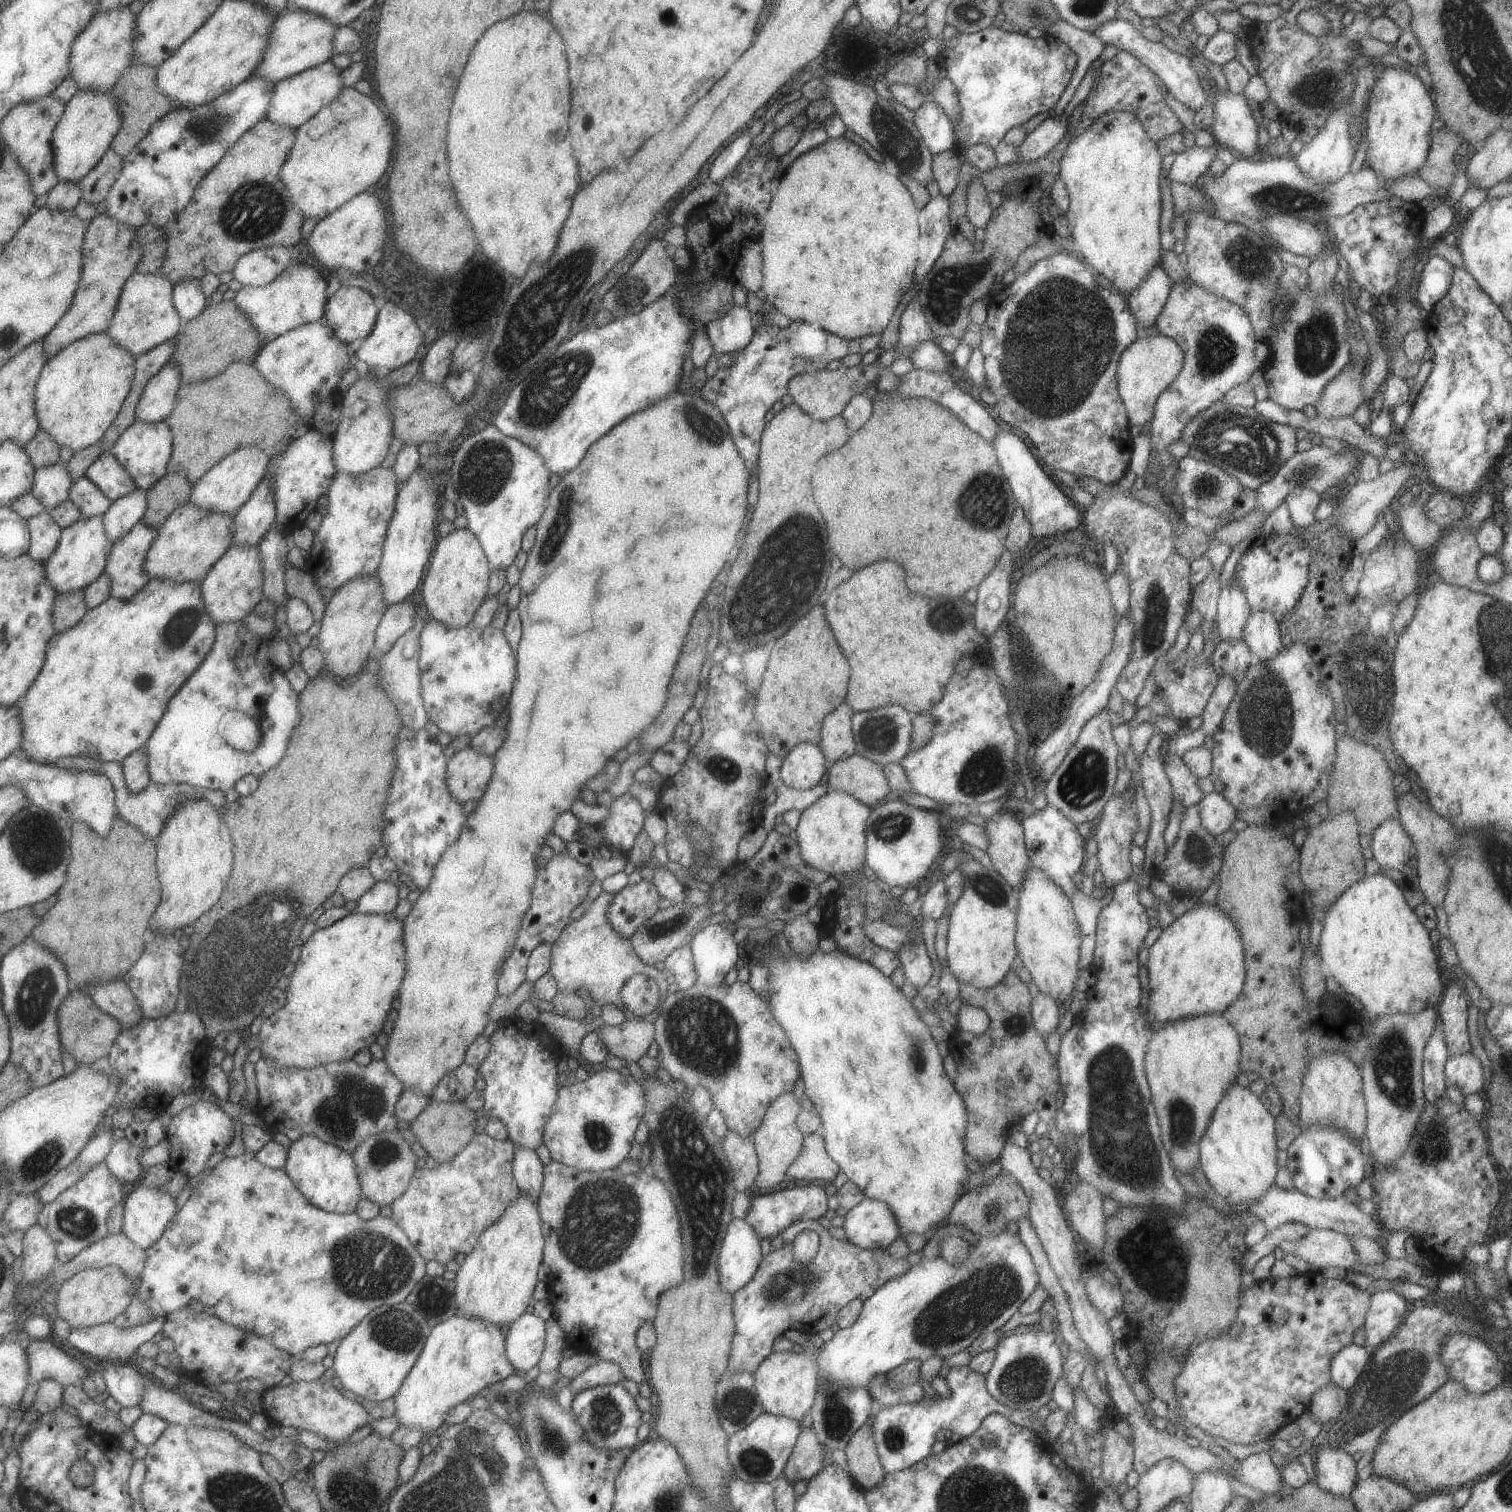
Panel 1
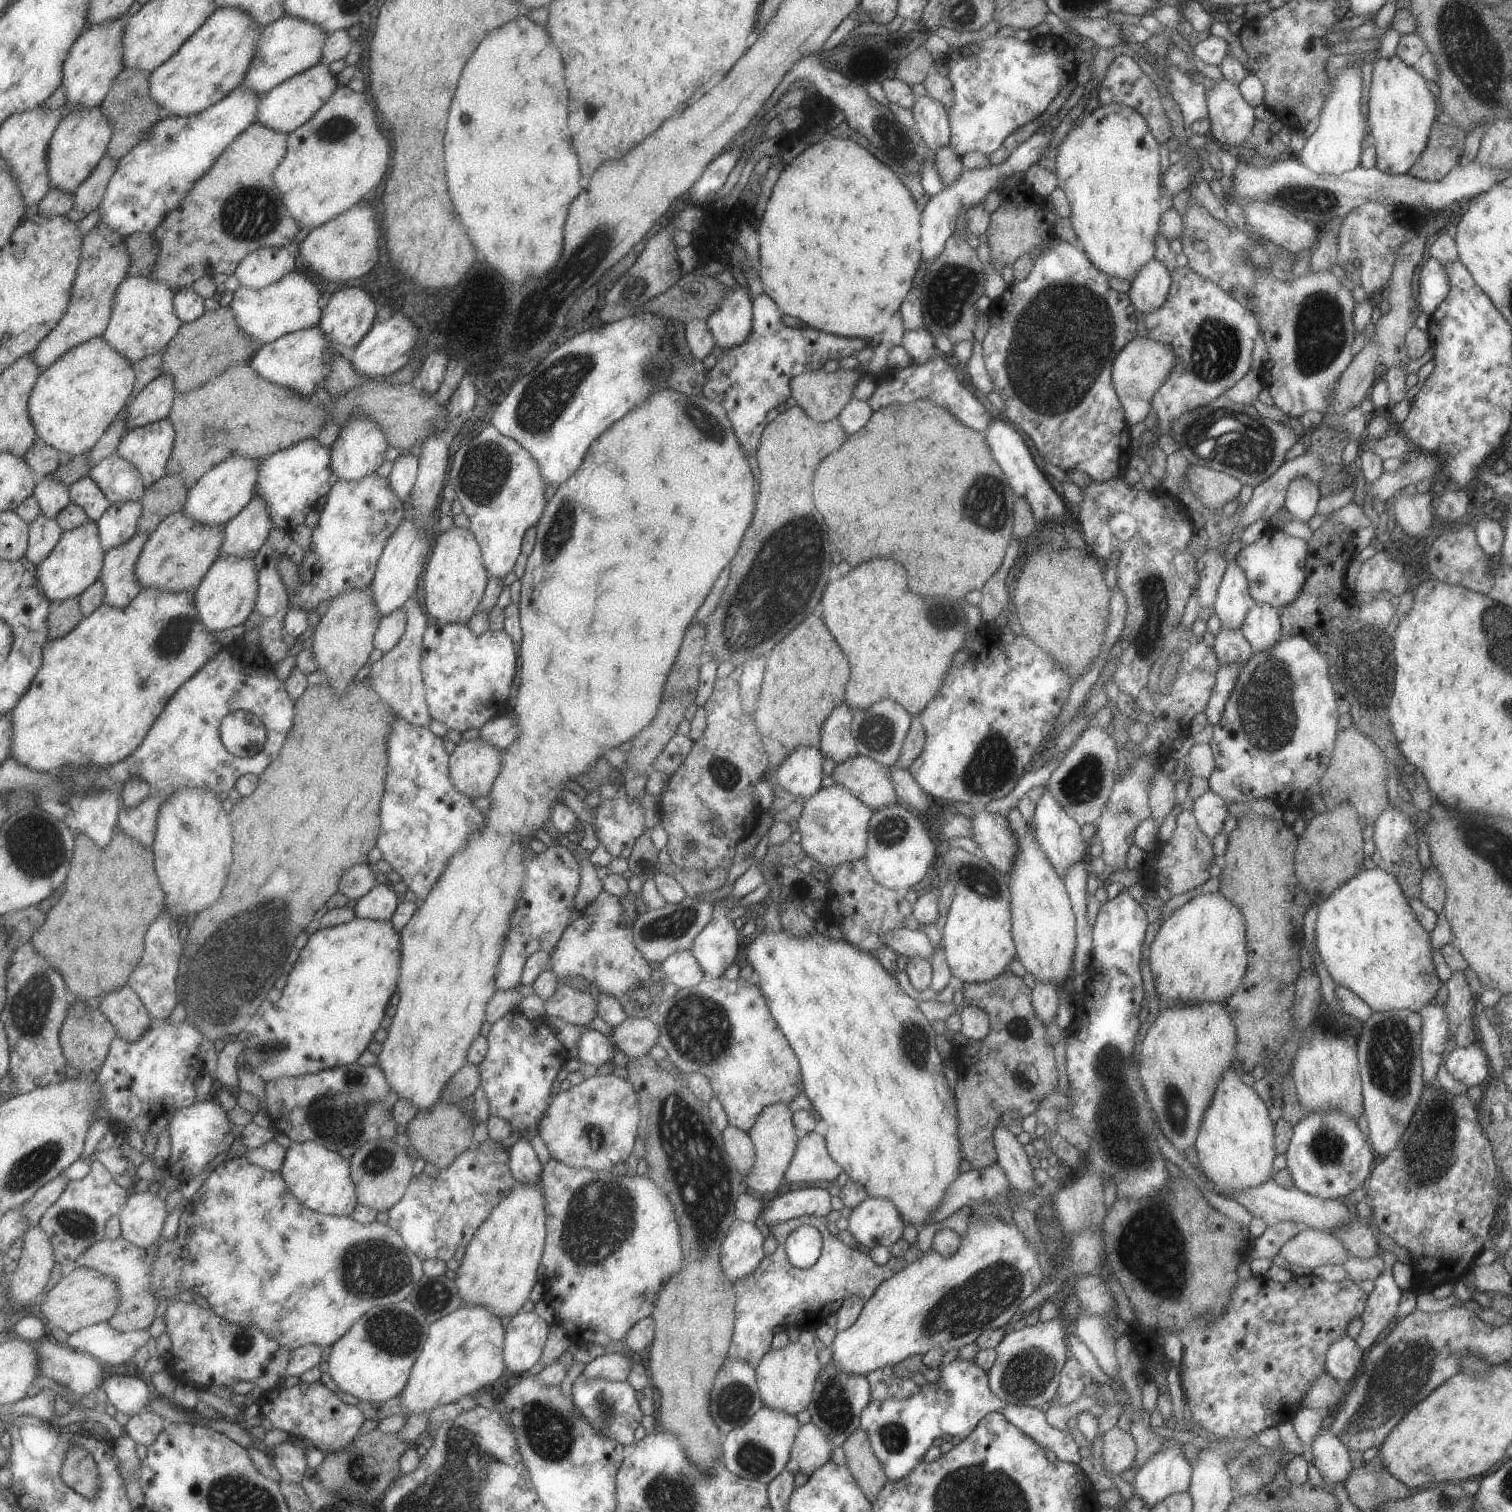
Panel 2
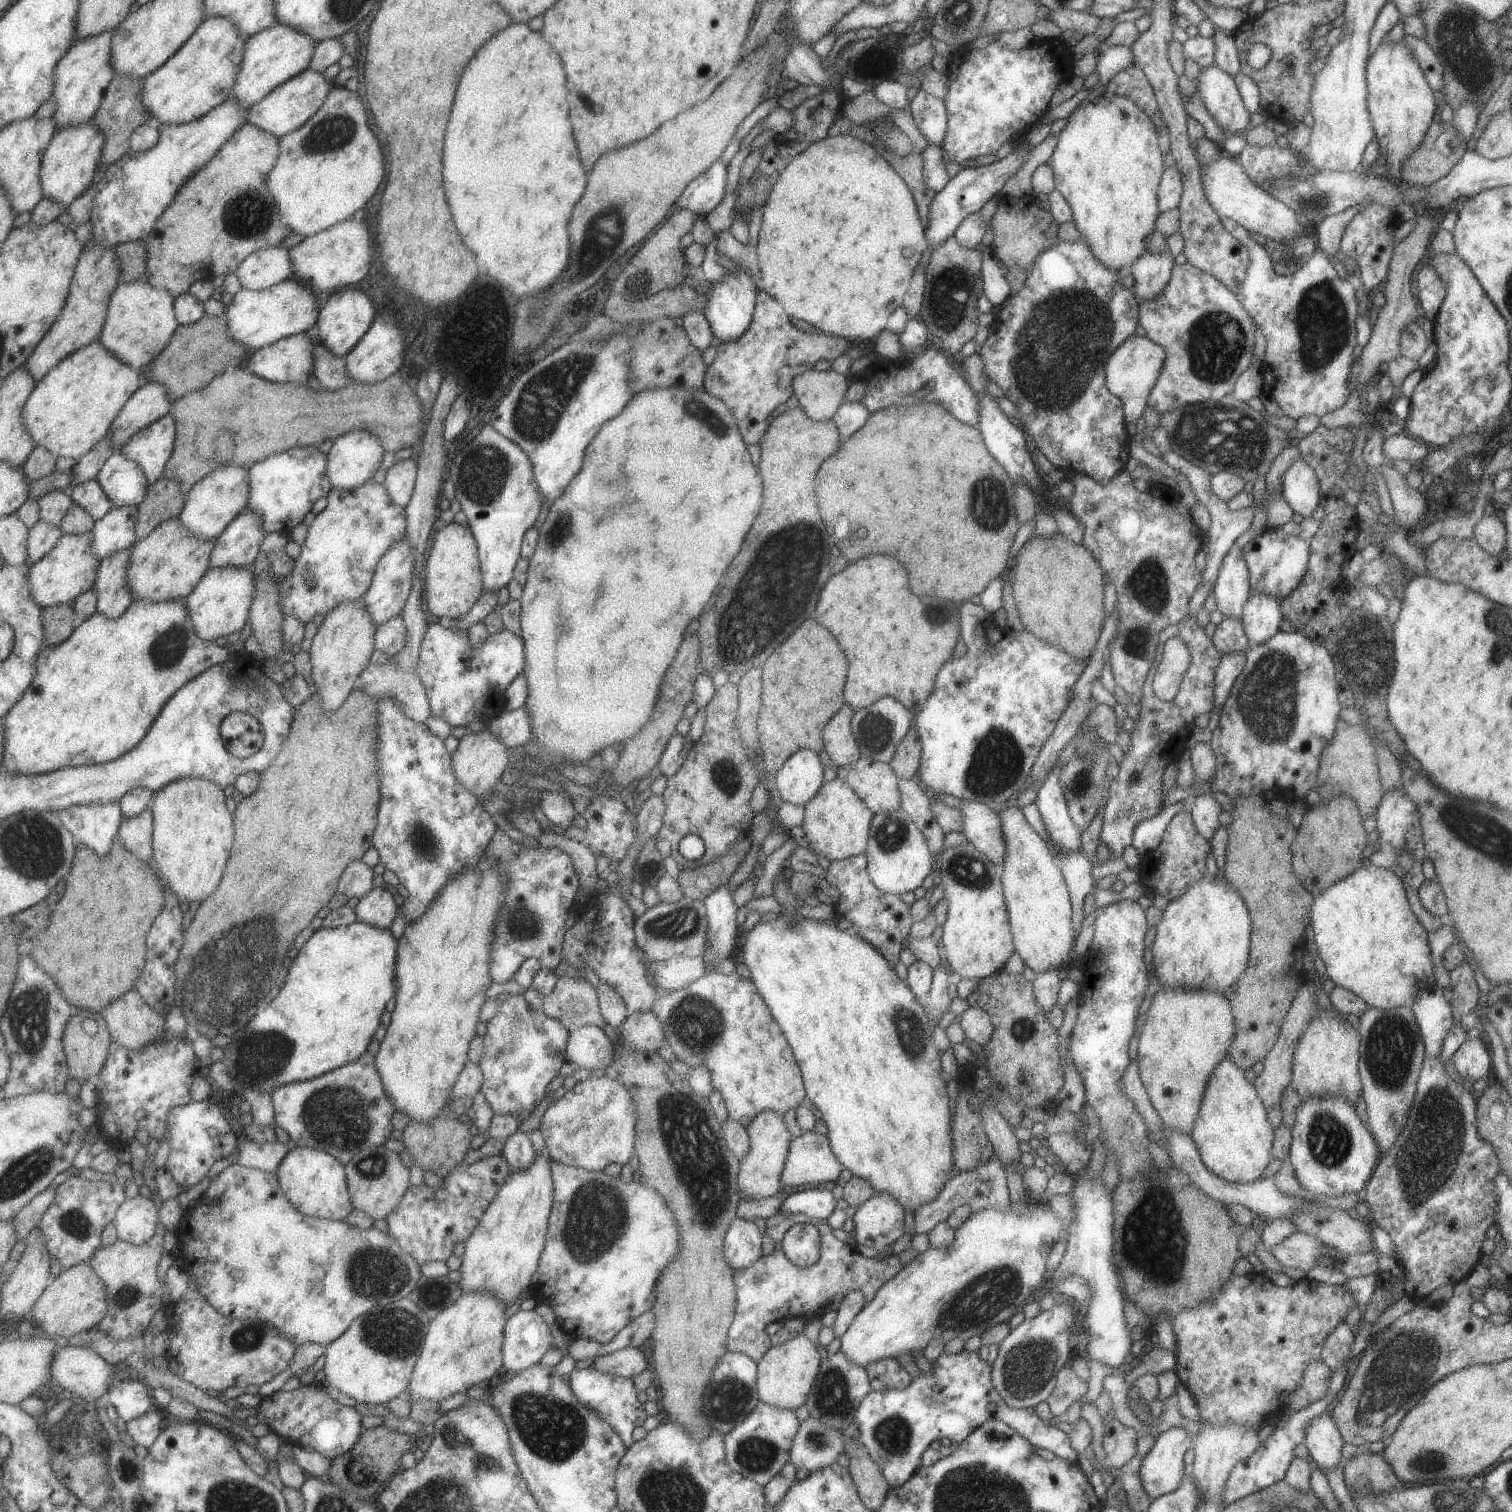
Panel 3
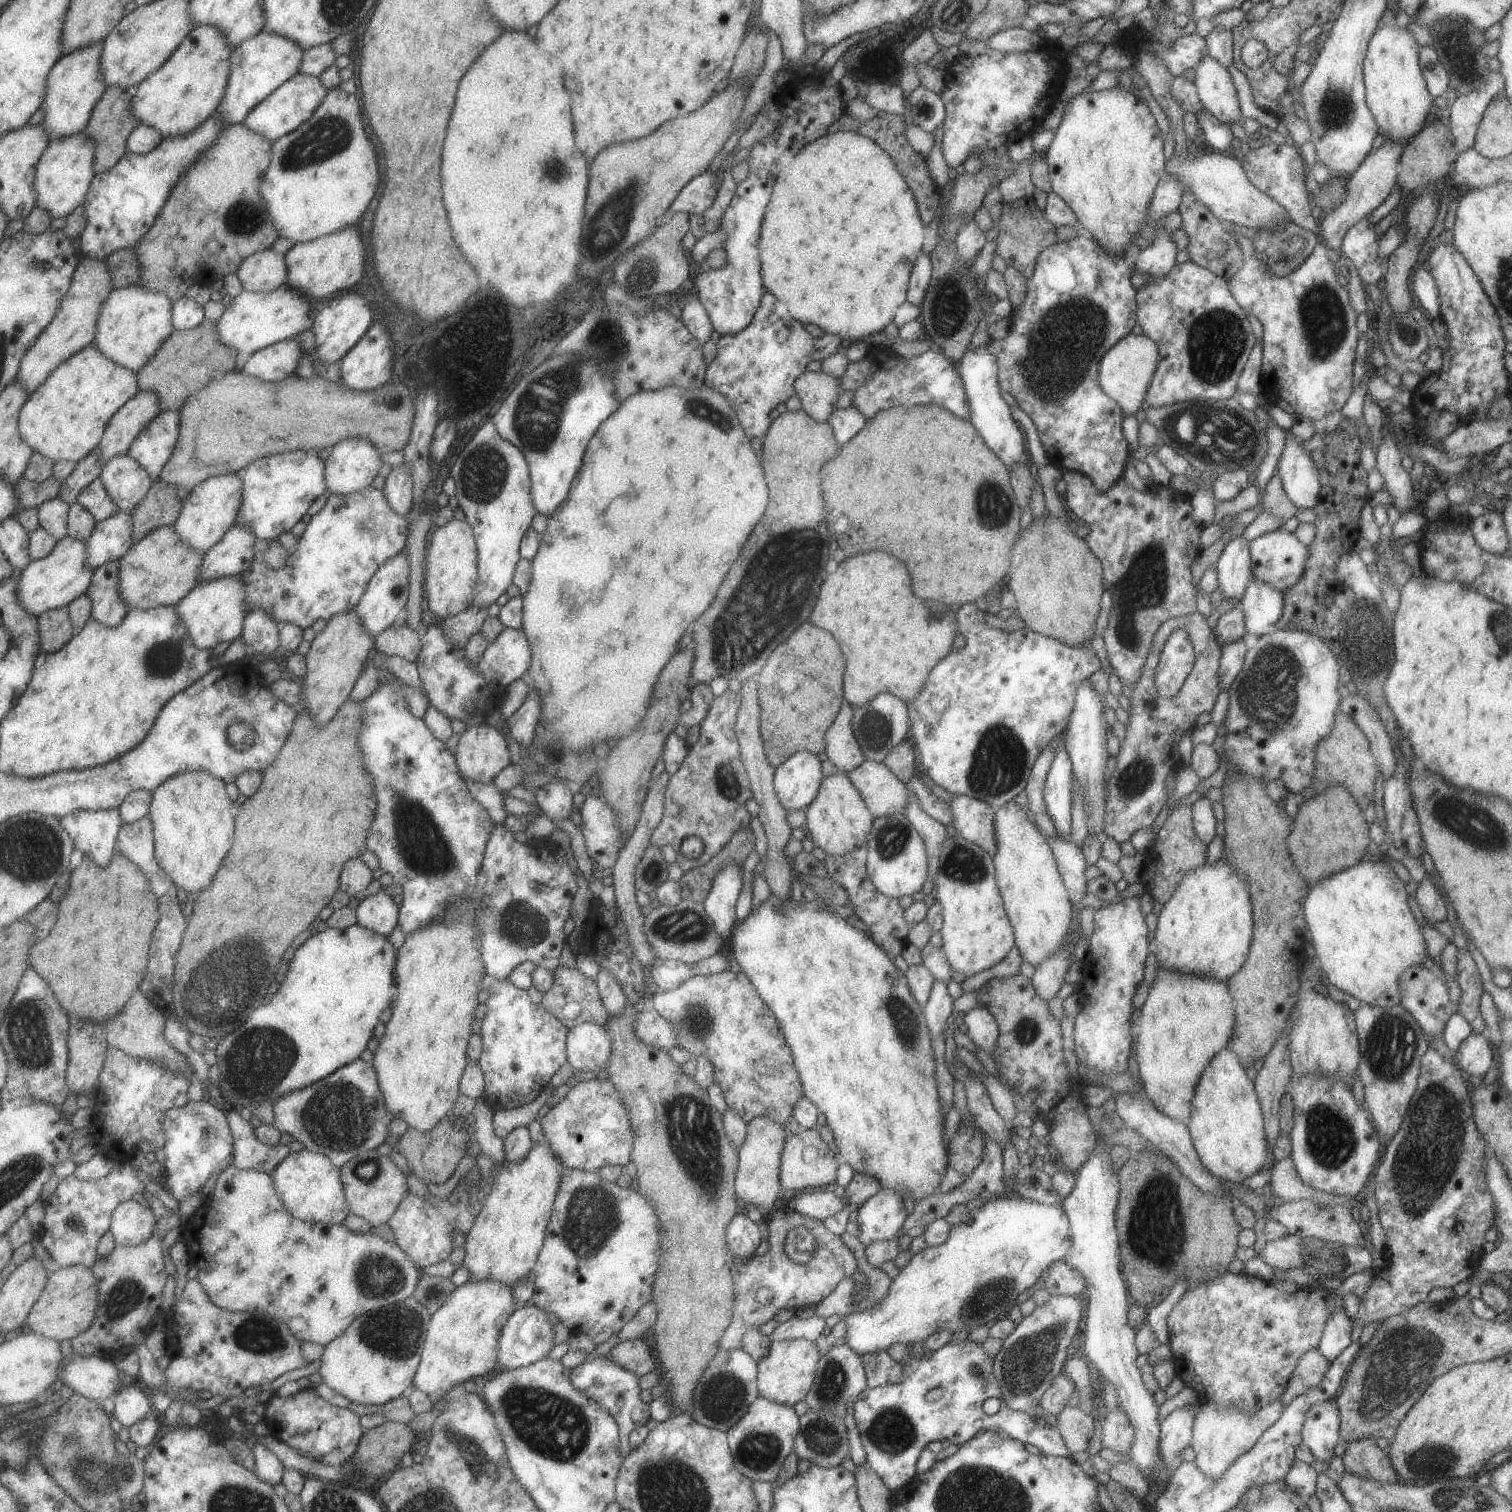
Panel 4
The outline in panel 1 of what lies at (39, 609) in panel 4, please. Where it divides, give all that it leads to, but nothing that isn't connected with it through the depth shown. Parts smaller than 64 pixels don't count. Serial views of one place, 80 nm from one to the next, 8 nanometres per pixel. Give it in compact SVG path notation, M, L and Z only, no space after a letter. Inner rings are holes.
M104 515L83 517L79 522L64 529L60 545L45 564L50 583L58 594L85 589L95 582L106 572L114 544L106 532Z

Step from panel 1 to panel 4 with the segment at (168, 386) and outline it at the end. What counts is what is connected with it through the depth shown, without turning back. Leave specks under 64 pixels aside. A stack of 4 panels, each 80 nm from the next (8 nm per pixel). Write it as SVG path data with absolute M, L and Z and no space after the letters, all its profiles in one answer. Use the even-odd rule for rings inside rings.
M141 390L115 413L99 448L107 464L117 455L128 454L137 437L160 413L160 400L153 391Z

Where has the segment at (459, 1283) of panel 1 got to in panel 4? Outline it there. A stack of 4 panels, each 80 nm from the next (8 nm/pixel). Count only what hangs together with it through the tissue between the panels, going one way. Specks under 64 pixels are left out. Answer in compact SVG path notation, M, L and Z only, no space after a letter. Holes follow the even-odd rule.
M543 1140L533 1144L524 1159L512 1163L505 1162L502 1169L497 1171L490 1193L465 1237L462 1266L470 1274L469 1280L497 1281L512 1287L517 1280L524 1279L532 1270L545 1236L562 1166L562 1162L552 1153L548 1143Z

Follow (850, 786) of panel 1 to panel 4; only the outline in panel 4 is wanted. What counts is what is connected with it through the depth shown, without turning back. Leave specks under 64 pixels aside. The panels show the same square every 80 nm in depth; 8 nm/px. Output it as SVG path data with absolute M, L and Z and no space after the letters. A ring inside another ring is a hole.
M865 759L859 766L843 774L852 782L873 818L890 817L904 812L909 790L907 790L905 783L901 782L882 762Z

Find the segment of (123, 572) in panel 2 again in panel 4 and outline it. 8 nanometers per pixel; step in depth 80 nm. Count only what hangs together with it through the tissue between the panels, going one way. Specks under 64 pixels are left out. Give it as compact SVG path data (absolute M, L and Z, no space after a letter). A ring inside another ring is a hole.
M120 560L108 562L96 569L87 594L92 598L92 619L106 627L122 624L128 616L129 606L120 591Z

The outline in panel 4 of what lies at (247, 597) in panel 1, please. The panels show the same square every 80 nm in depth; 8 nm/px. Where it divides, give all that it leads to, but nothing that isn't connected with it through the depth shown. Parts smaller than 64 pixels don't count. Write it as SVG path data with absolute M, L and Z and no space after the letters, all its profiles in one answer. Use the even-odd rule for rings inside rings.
M241 574L197 583L174 607L197 648L212 650L218 642L231 642L241 634L247 613Z

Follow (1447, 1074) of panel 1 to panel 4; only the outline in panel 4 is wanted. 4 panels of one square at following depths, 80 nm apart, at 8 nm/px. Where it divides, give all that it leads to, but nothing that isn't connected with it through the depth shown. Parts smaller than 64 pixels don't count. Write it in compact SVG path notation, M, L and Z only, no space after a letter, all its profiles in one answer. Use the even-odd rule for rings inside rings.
M1470 1032L1461 1041L1455 1054L1455 1065L1465 1076L1483 1077L1492 1066L1495 1054L1485 1034Z

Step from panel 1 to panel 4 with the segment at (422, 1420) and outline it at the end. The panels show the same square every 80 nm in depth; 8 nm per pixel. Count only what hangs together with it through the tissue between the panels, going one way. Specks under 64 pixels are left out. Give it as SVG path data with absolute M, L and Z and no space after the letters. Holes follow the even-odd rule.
M468 1280L449 1295L428 1321L424 1342L421 1347L420 1361L412 1378L412 1385L426 1394L433 1403L454 1386L461 1386L465 1380L481 1381L497 1371L497 1345L500 1330L509 1315L513 1312L513 1298L511 1287L497 1281Z

